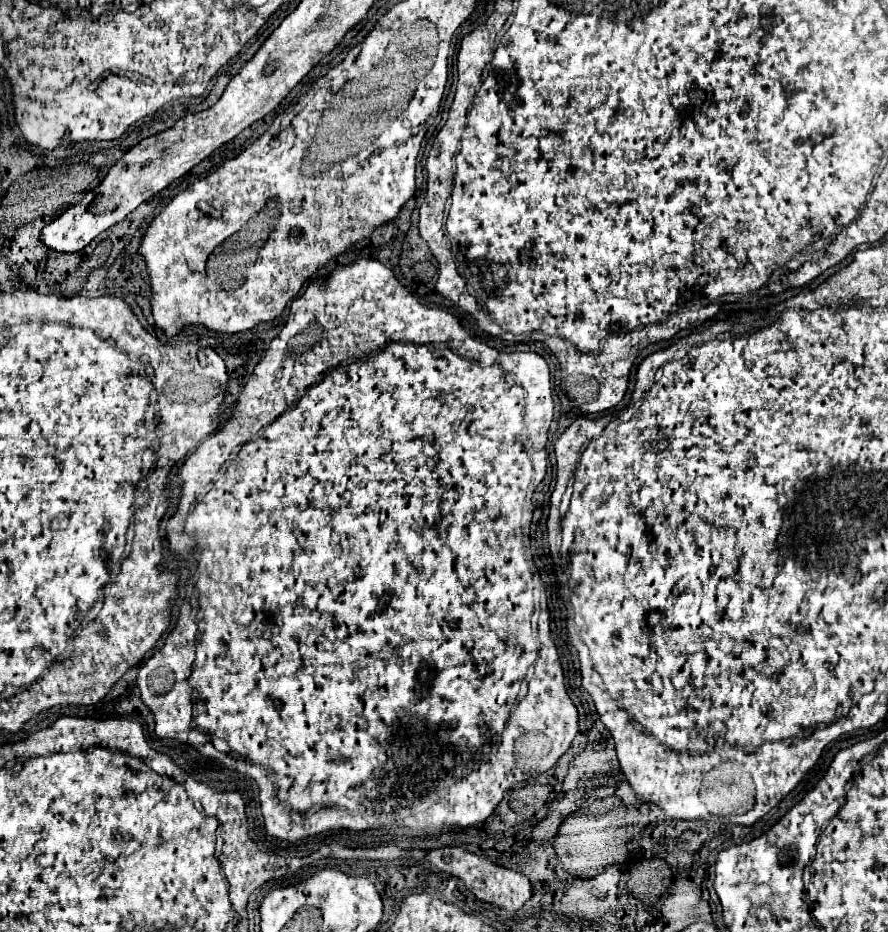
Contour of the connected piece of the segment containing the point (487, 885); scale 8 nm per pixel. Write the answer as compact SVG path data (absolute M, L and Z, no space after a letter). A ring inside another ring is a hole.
M447 846L447 848L441 848L441 850L429 852L427 858L429 858L429 864L433 868L437 868L441 872L447 872L451 876L457 876L479 900L489 902L489 904L493 904L497 908L503 908L507 912L517 912L531 898L531 884L529 884L527 876L523 876L519 872L513 872L509 868L497 866L487 858L477 858L475 854L471 854L463 848Z

